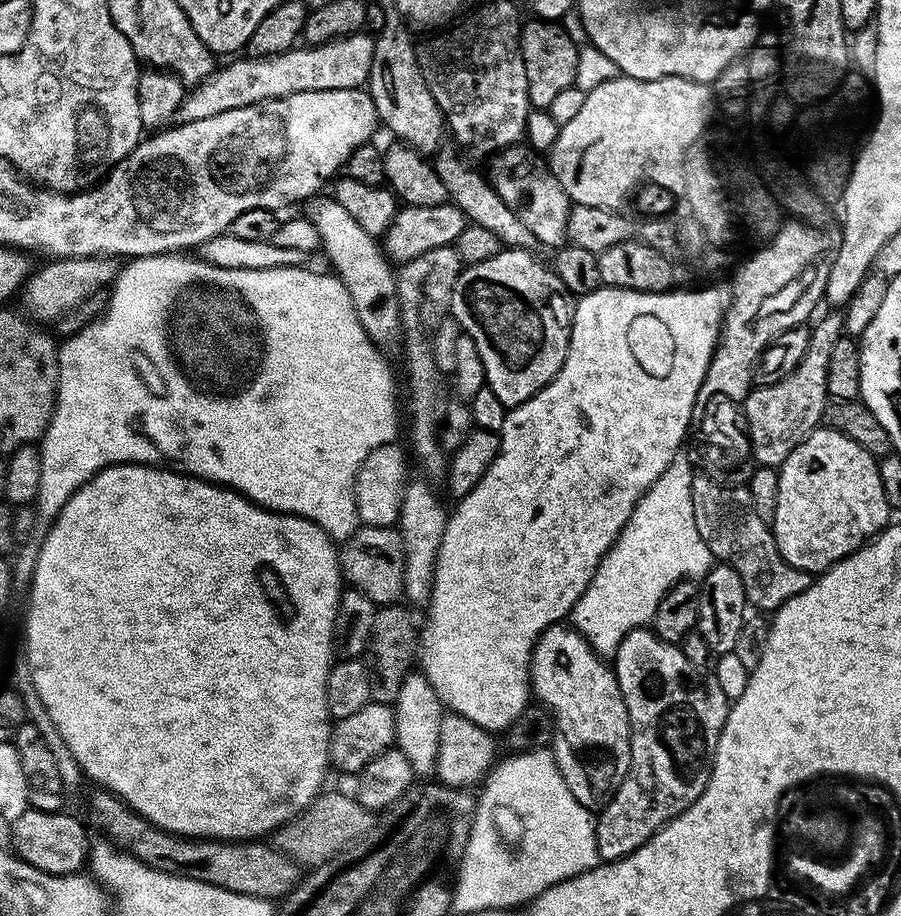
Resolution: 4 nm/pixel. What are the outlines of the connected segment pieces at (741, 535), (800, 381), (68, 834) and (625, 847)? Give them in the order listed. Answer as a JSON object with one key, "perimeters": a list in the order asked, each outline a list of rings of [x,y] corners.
{"perimeters":[[[[711,479],[692,481],[694,522],[702,542],[717,561],[726,562],[742,578],[744,593],[753,609],[764,614],[775,613],[790,598],[802,594],[812,585],[813,573],[790,566],[782,558],[769,521],[759,516],[751,491],[744,486],[711,484]]],[[[832,310],[810,328],[810,346],[806,358],[782,382],[765,388],[753,387],[742,401],[747,440],[751,444],[751,459],[760,466],[778,466],[788,457],[790,450],[799,446],[810,433],[816,431],[824,419],[824,407],[830,399],[826,390],[830,354],[840,337],[845,335],[844,317]]],[[[30,808],[21,818],[14,820],[12,825],[12,843],[13,849],[20,859],[30,862],[40,870],[46,870],[50,874],[59,876],[71,876],[81,871],[80,867],[85,867],[90,851],[90,839],[84,833],[84,828],[72,816],[67,816],[67,811],[58,812],[38,811]]],[[[648,626],[635,628],[622,638],[614,657],[614,671],[630,718],[632,757],[626,778],[595,817],[596,854],[604,862],[629,856],[668,821],[681,816],[700,797],[712,773],[712,759],[730,707],[726,694],[722,694],[717,684],[686,662],[686,654],[682,654],[679,646],[658,639]]]]}

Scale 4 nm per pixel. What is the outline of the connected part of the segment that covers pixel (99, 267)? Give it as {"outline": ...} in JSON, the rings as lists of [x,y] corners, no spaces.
{"outline":[[[114,256],[66,257],[44,263],[24,281],[18,296],[18,300],[24,303],[23,311],[40,322],[59,320],[62,314],[78,306],[90,294],[107,289],[122,271],[121,261]]]}

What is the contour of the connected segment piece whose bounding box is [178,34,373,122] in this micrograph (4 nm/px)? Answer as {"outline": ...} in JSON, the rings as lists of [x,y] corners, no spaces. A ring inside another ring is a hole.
{"outline":[[[368,34],[345,36],[320,47],[296,46],[291,51],[260,59],[243,58],[233,64],[217,67],[201,84],[195,85],[180,103],[179,119],[198,122],[198,118],[214,118],[222,110],[234,110],[264,100],[282,98],[299,92],[360,88],[367,85],[371,72],[373,37]]]}

